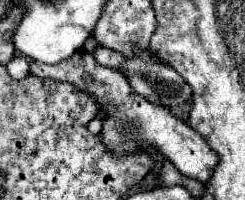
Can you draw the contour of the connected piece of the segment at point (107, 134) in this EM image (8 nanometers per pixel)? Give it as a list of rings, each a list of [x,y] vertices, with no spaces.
[[[76,52],[72,58],[56,64],[56,66],[32,62],[30,74],[40,76],[40,78],[66,80],[66,82],[72,82],[76,88],[80,88],[88,94],[94,94],[100,108],[104,110],[104,128],[100,132],[100,138],[112,154],[122,156],[122,154],[134,152],[136,148],[140,148],[140,150],[156,148],[176,166],[176,170],[180,174],[194,178],[202,184],[206,184],[208,178],[212,178],[212,172],[218,166],[218,154],[210,150],[206,140],[196,130],[192,130],[188,124],[184,124],[182,120],[172,116],[168,108],[150,104],[148,100],[138,96],[130,88],[124,74],[120,74],[120,70],[100,66],[92,54]]]

